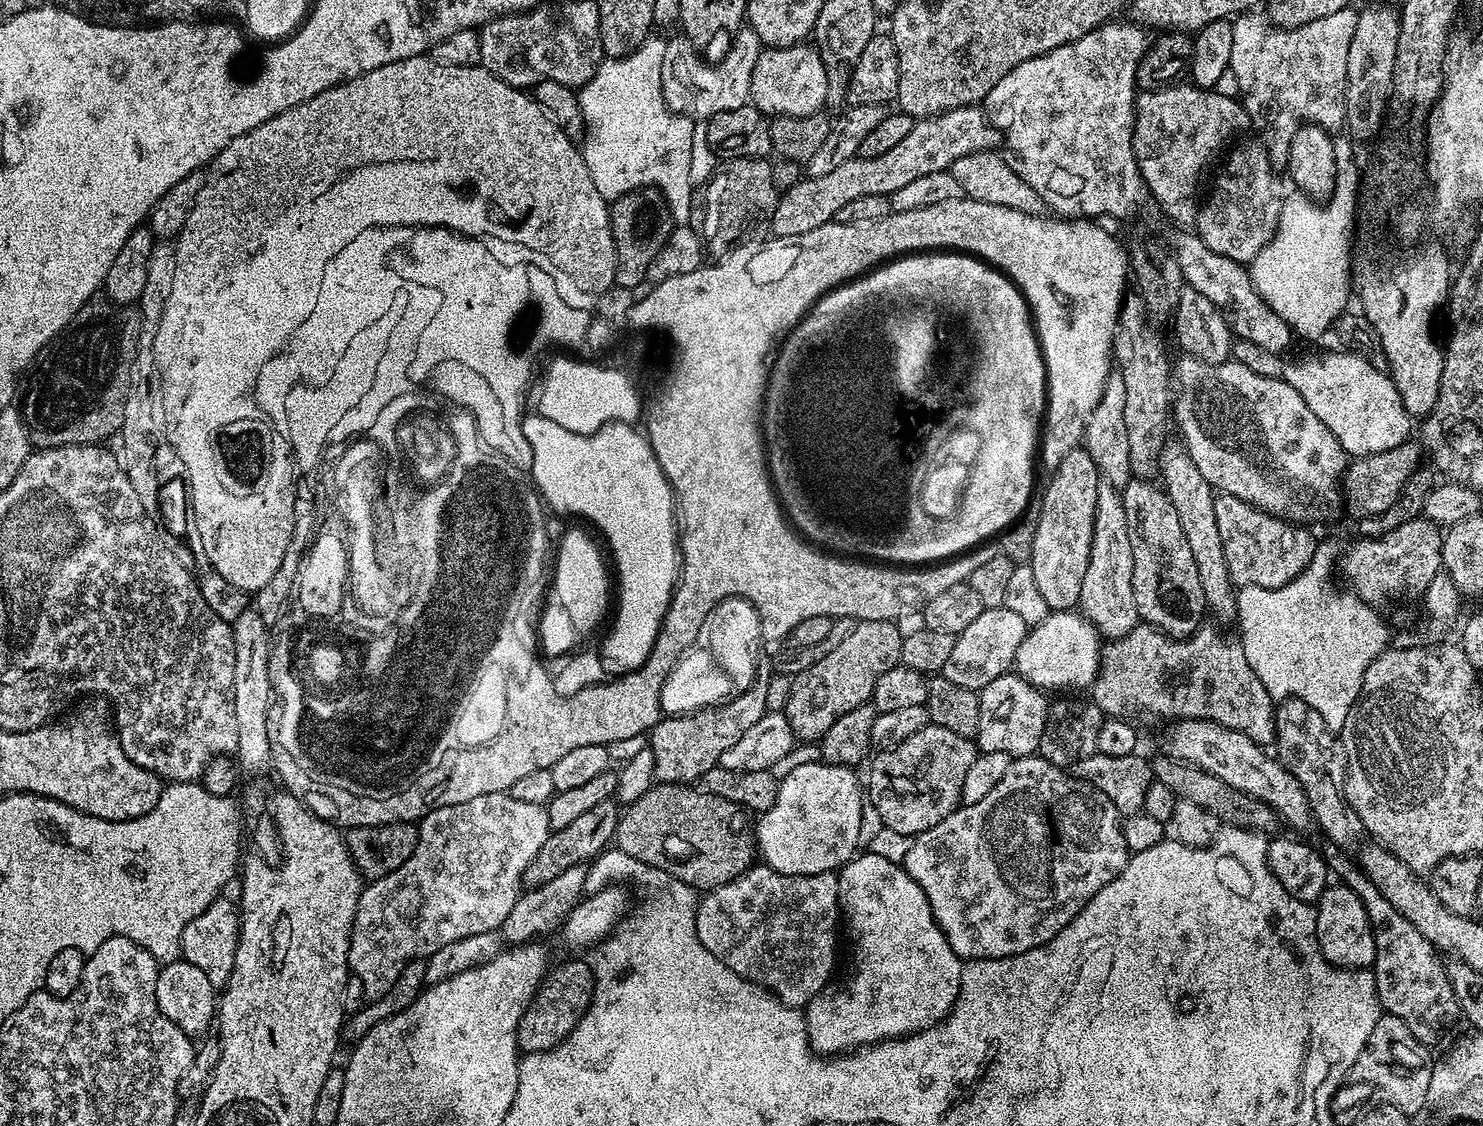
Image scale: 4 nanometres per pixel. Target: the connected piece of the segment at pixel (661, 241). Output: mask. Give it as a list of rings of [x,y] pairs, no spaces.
[[[635,188],[632,192],[622,194],[622,198],[611,201],[612,237],[616,251],[615,287],[636,288],[647,281],[647,270],[654,258],[666,246],[674,227],[672,211],[663,194],[656,188]]]

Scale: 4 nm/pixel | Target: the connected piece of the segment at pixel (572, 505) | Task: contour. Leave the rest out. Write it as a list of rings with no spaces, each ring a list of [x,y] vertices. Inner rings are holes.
[[[539,414],[525,415],[522,425],[524,437],[526,442],[530,442],[532,451],[530,476],[547,507],[581,516],[597,524],[612,547],[612,556],[620,571],[620,605],[616,608],[616,621],[604,640],[602,653],[616,659],[616,664],[631,666],[646,662],[664,624],[664,615],[676,591],[678,573],[682,567],[678,555],[678,516],[674,511],[672,488],[664,477],[662,466],[658,466],[658,458],[648,443],[647,435],[643,431],[635,432],[631,423],[617,422],[607,424],[591,436],[578,436],[570,430],[562,430],[558,422],[550,422],[550,418]]]

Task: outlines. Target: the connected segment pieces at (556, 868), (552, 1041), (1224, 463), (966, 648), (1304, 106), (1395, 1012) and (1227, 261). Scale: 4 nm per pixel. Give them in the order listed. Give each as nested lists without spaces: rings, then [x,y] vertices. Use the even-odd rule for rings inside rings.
[[[611,798],[600,802],[598,806],[591,807],[586,814],[579,815],[565,829],[549,832],[546,842],[542,842],[542,850],[538,850],[534,862],[530,862],[530,866],[526,866],[522,881],[523,887],[525,889],[537,888],[550,882],[550,878],[558,878],[558,874],[563,874],[565,870],[570,870],[579,864],[587,865],[595,860],[613,843],[621,811],[621,805]]]
[[[587,959],[568,960],[557,968],[555,965],[540,983],[540,989],[524,1012],[522,1022],[516,1031],[516,1041],[520,1044],[521,1053],[549,1052],[554,1046],[561,1044],[586,1014],[595,985],[592,966]]]
[[[1184,354],[1181,357],[1181,360],[1177,364],[1175,361],[1174,364],[1174,380],[1178,385],[1174,392],[1174,424],[1175,427],[1176,424],[1180,427],[1181,434],[1179,435],[1182,437],[1182,443],[1187,448],[1194,466],[1198,466],[1202,478],[1206,478],[1206,482],[1213,490],[1217,493],[1225,492],[1234,498],[1242,498],[1242,502],[1269,512],[1271,516],[1279,516],[1281,520],[1291,520],[1301,526],[1311,525],[1311,520],[1328,520],[1339,508],[1341,511],[1342,481],[1344,471],[1350,463],[1350,457],[1338,442],[1338,438],[1334,438],[1332,431],[1314,414],[1314,410],[1310,410],[1310,406],[1302,402],[1302,394],[1298,394],[1294,386],[1290,386],[1282,378],[1262,377],[1261,374],[1256,374],[1248,370],[1246,366],[1235,362],[1211,364],[1205,360],[1199,360],[1197,356]]]
[[[986,608],[962,634],[956,637],[954,650],[950,654],[950,659],[946,661],[943,676],[950,678],[950,682],[955,682],[958,686],[967,688],[982,689],[994,678],[1005,675],[1015,665],[1016,655],[1019,647],[1028,636],[1030,625],[1022,622],[1018,614],[1009,608]]]
[[[1349,6],[1338,10],[1338,14],[1326,14],[1326,18],[1283,30],[1270,26],[1270,21],[1264,14],[1240,14],[1235,17],[1232,25],[1234,47],[1230,50],[1230,70],[1234,78],[1238,78],[1240,96],[1251,127],[1260,131],[1259,143],[1267,148],[1273,165],[1287,165],[1290,142],[1301,124],[1317,124],[1329,134],[1336,134],[1339,128],[1341,130],[1345,127],[1346,58],[1349,57],[1354,28],[1358,25],[1357,13],[1355,7]]]
[[[1325,839],[1323,843],[1320,853],[1327,862],[1329,873],[1333,877],[1338,876],[1346,888],[1359,895],[1359,900],[1367,910],[1367,917],[1370,918],[1375,940],[1372,973],[1381,1009],[1387,1015],[1406,1022],[1410,1032],[1425,1046],[1432,1045],[1444,1028],[1460,1014],[1447,969],[1440,960],[1442,958],[1425,935],[1383,898],[1382,892],[1374,886],[1374,882],[1370,882],[1357,861],[1344,854],[1345,849],[1341,845],[1330,839]]]
[[[1195,231],[1177,232],[1180,233],[1170,241],[1170,249],[1177,258],[1185,285],[1193,292],[1206,294],[1206,298],[1214,302],[1224,315],[1224,321],[1231,328],[1233,337],[1254,342],[1272,353],[1284,354],[1294,341],[1292,327],[1260,297],[1260,292],[1252,285],[1249,269],[1222,254],[1214,254],[1214,250],[1210,250],[1210,246],[1206,246],[1206,242],[1202,242]]]

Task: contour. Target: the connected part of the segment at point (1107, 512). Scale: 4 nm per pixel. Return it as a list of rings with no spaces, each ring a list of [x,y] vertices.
[[[1101,483],[1098,506],[1094,514],[1090,562],[1086,566],[1086,578],[1082,578],[1078,608],[1083,618],[1090,621],[1100,636],[1109,641],[1122,639],[1126,634],[1130,634],[1130,630],[1134,630],[1136,624],[1141,623],[1138,606],[1134,602],[1133,570],[1134,550],[1130,550],[1123,495],[1111,484]]]

